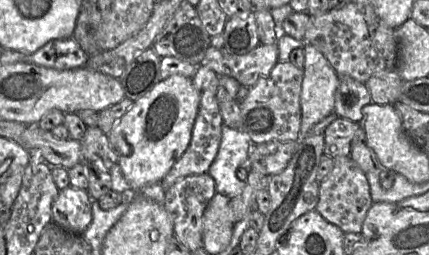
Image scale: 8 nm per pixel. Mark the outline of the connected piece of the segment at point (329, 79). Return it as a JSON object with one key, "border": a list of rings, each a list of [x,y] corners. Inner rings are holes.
{"border":[[[312,44],[304,46],[304,77],[300,96],[300,138],[334,111],[339,76],[323,54]]]}

